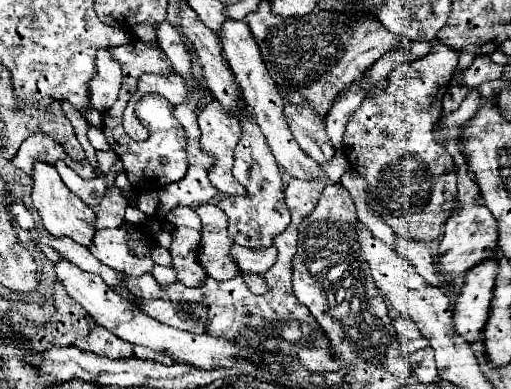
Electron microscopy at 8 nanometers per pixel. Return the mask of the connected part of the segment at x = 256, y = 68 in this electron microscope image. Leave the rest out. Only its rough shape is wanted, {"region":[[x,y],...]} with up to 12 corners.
{"region":[[248,24],[222,28],[224,56],[276,162],[300,180],[324,170],[294,140]]}

